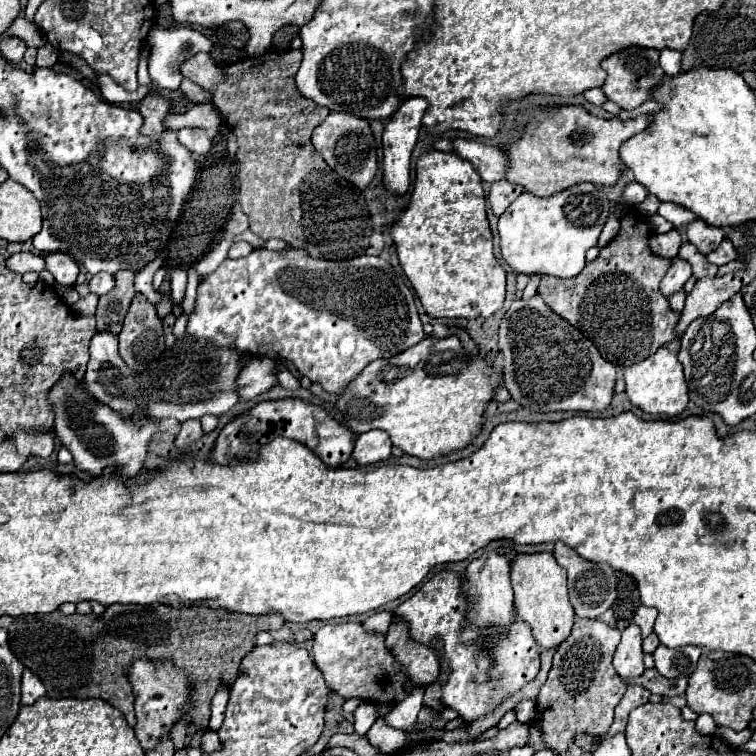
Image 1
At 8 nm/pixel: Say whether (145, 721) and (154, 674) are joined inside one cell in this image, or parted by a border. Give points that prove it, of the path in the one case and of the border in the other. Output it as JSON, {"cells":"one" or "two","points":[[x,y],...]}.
{"cells":"one","points":[[139,708]]}

